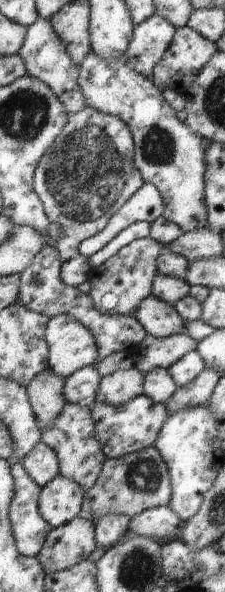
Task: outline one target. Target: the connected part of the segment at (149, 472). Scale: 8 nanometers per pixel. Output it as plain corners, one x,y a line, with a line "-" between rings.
152,446
119,459
107,458
95,485
85,492
79,517
94,524
108,515
126,515
132,518
154,507
168,507
171,494
168,467
156,447

